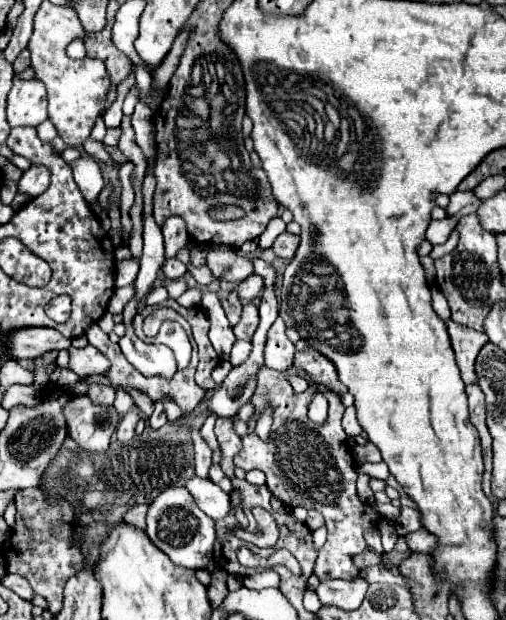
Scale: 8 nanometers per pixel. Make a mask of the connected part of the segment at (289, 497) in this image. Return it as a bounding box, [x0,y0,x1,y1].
[234,367,382,581]

